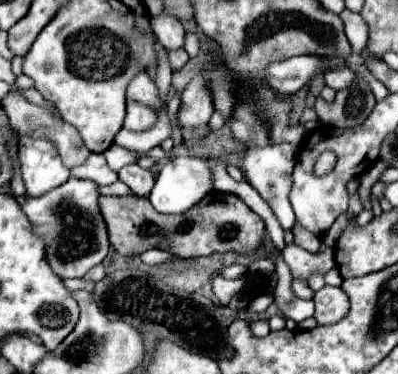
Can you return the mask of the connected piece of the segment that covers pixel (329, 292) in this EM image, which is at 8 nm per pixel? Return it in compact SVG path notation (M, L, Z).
M324 286L322 290L318 290L314 294L314 304L316 304L316 322L320 326L328 326L328 324L336 324L338 320L342 320L348 310L350 310L350 300L348 294L342 288L336 286Z

